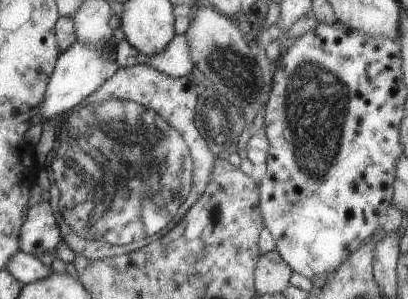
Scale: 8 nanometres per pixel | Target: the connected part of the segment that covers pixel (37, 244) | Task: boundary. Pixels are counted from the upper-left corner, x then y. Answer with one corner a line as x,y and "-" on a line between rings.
39,200
28,208
18,236
19,251
40,256
52,252
61,240
54,212
48,201

